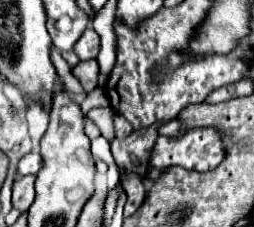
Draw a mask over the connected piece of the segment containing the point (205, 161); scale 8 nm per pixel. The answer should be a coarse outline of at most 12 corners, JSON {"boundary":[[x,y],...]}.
{"boundary":[[192,130],[178,140],[160,136],[150,168],[180,164],[208,172],[224,158],[220,132]]}

